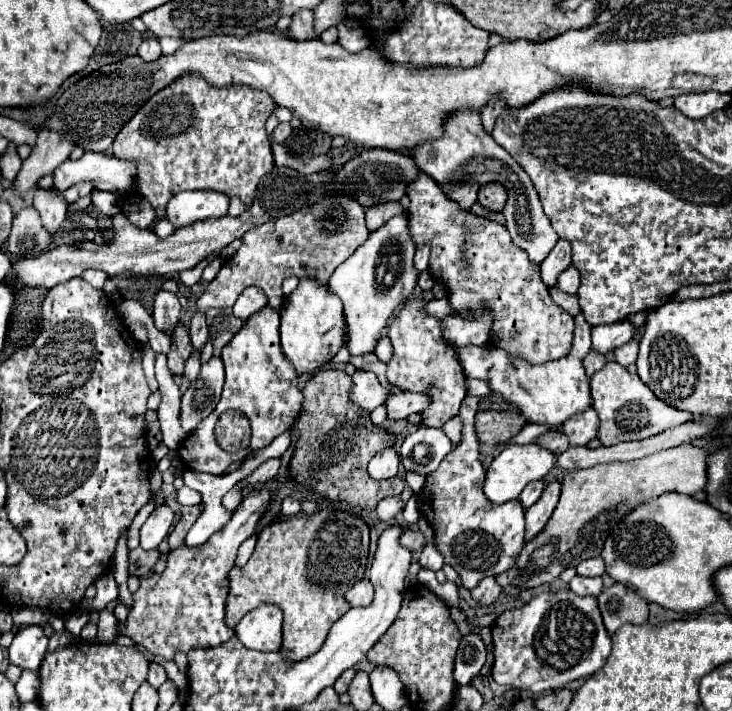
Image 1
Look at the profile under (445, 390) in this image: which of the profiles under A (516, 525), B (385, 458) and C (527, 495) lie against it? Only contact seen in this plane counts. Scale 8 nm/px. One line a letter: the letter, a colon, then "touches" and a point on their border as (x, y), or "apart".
A: touches (459, 405)
B: apart
C: apart

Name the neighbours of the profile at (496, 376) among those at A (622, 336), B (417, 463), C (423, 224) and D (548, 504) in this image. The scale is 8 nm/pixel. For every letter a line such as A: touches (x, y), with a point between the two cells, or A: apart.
A: touches (590, 338)
B: apart
C: touches (548, 360)
D: apart

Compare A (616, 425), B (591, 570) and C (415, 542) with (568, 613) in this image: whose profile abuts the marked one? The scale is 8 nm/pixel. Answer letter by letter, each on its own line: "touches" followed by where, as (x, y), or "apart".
A: apart
B: apart
C: apart

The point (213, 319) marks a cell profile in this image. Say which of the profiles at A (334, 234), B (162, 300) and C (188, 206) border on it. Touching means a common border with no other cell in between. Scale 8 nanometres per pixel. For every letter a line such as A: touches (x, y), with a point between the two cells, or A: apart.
A: touches (218, 308)
B: apart
C: apart

